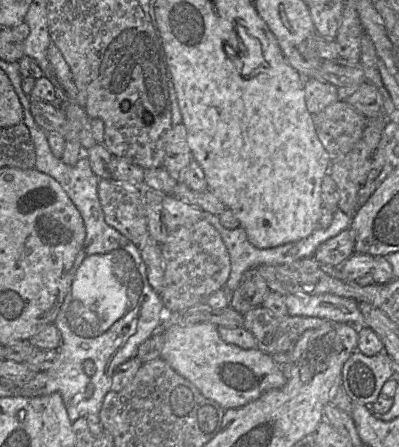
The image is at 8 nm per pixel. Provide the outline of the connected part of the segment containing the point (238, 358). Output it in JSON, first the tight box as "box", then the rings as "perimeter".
{"box":[159,322,286,409],"perimeter":[[[202,322],[193,325],[187,326],[180,326],[175,325],[168,329],[159,329],[164,331],[164,345],[161,351],[160,358],[163,359],[175,372],[181,375],[183,378],[187,379],[191,382],[199,391],[200,393],[209,400],[214,400],[217,402],[223,409],[231,409],[231,408],[239,408],[242,407],[249,402],[252,402],[258,399],[264,392],[271,390],[271,389],[279,389],[282,388],[286,384],[286,378],[280,369],[280,367],[274,362],[272,356],[268,355],[267,353],[259,350],[257,347],[254,349],[242,349],[236,345],[229,344],[224,342],[219,335],[217,330],[217,326],[210,323],[210,322]]]}

